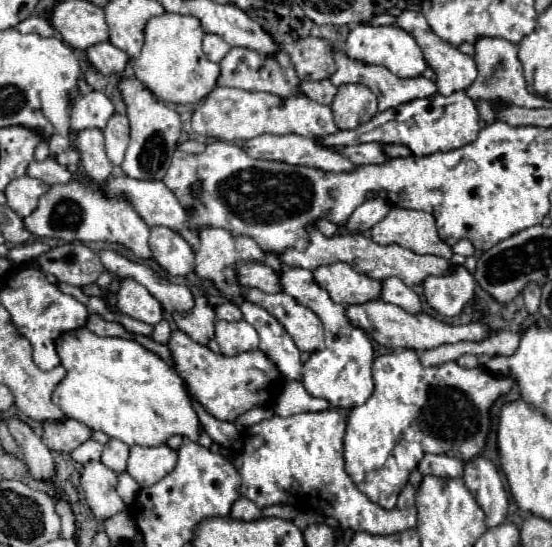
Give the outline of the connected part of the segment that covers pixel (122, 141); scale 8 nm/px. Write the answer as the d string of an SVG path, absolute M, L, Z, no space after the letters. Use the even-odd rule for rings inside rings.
M113 114L107 128L103 130L105 134L105 148L107 148L107 158L111 164L121 166L123 154L129 144L129 120L123 114Z

